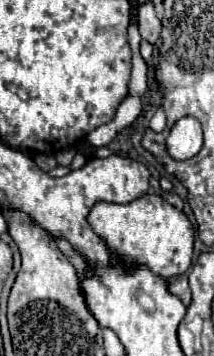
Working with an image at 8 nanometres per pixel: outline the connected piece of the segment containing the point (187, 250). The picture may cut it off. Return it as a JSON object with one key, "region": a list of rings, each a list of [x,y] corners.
{"region":[[[143,195],[127,205],[97,203],[87,221],[93,231],[101,235],[107,245],[129,265],[147,265],[163,279],[183,275],[191,267],[195,239],[193,225],[183,211],[177,211],[159,195]]]}

